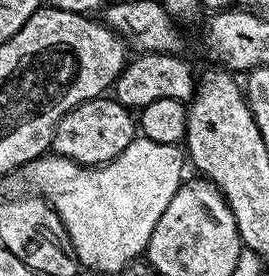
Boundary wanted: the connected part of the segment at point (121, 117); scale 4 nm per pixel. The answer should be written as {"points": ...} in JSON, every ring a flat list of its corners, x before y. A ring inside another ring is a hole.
{"points":[[113,98,89,100,65,112,54,131,53,151,77,164,107,164,136,139,136,116]]}

